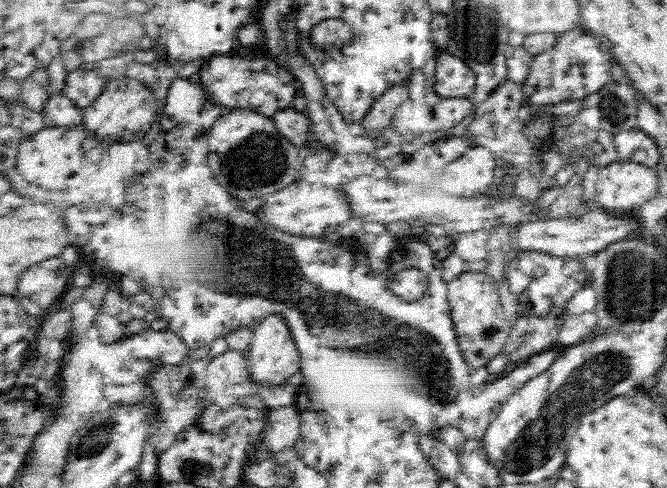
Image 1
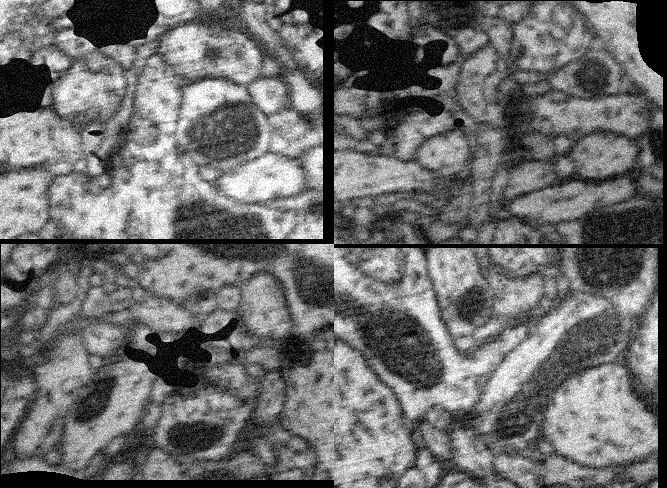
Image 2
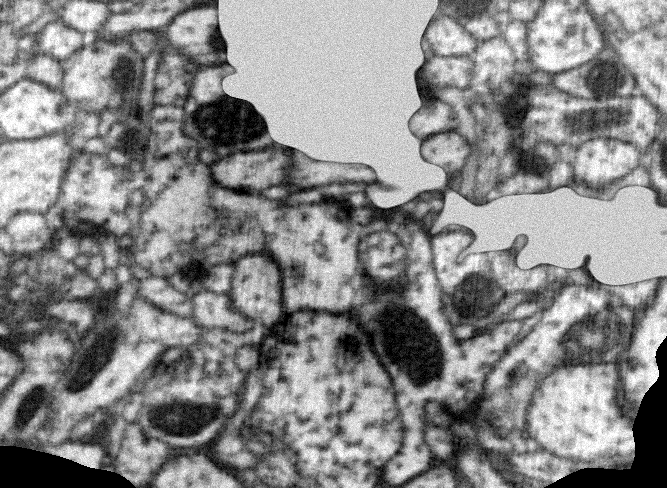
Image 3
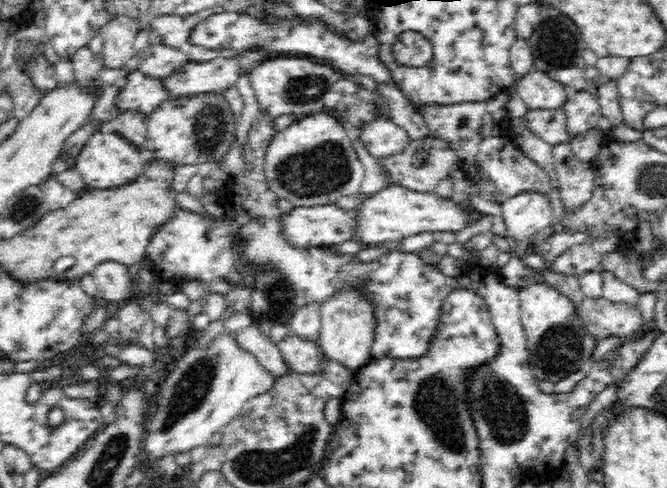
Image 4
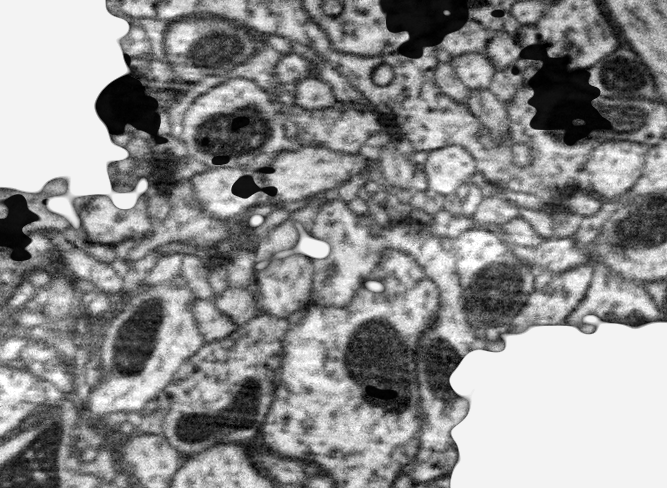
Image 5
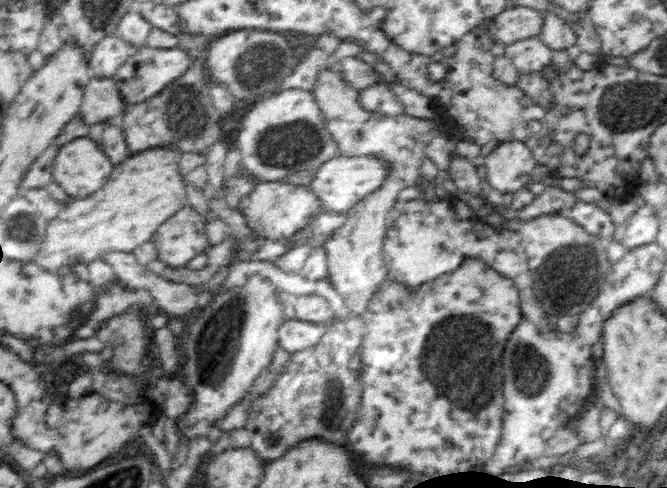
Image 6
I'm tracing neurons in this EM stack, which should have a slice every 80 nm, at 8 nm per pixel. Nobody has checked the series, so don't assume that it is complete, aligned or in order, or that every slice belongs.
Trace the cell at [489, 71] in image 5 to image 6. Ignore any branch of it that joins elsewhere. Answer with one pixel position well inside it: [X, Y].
[530, 56]

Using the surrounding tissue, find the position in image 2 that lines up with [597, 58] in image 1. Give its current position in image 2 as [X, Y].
[573, 25]

